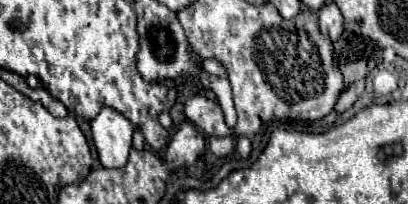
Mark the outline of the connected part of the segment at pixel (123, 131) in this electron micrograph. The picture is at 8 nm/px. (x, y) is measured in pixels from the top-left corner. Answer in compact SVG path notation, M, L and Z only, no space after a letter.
M102 108L92 120L92 140L98 158L106 168L122 168L132 146L134 126L114 108Z

